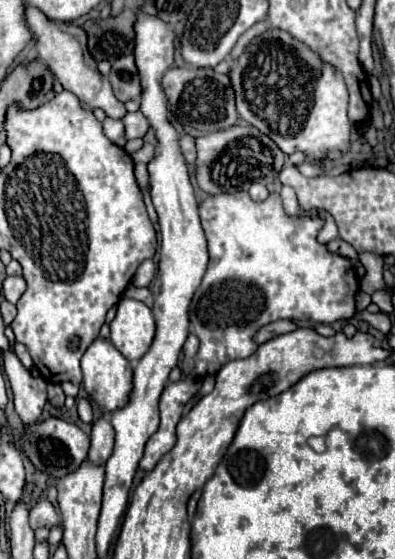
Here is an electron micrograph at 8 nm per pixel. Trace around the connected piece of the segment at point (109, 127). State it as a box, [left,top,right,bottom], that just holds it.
[103,117,125,147]

